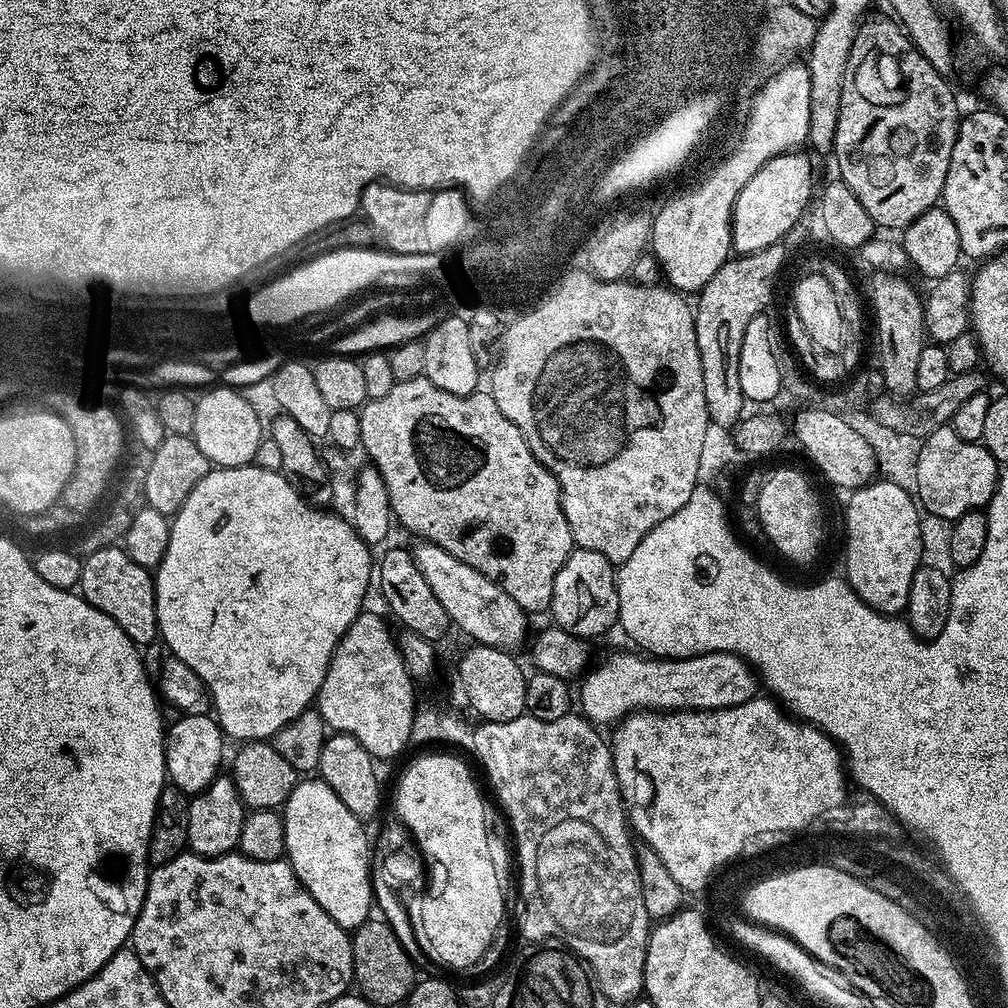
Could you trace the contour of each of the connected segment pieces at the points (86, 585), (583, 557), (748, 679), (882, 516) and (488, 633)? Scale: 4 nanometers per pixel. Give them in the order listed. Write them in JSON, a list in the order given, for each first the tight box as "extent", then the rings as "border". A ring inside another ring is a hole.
[{"extent":[79,546,160,646],"border":[[[109,546],[83,557],[80,566],[79,591],[88,603],[102,610],[137,646],[147,646],[157,639],[160,627],[156,621],[156,585],[151,571],[131,560],[123,547]]]},{"extent":[549,549,620,640],"border":[[[573,549],[554,580],[554,594],[549,608],[553,623],[580,639],[594,640],[617,625],[620,616],[616,568],[598,551]]]},{"extent":[579,651,758,726],"border":[[[631,651],[610,653],[579,681],[579,711],[597,726],[615,725],[633,712],[709,712],[750,702],[758,695],[758,677],[752,665],[729,652],[669,660]]]},{"extent":[843,478,922,616],"border":[[[877,478],[849,496],[852,497],[848,500],[848,545],[844,548],[843,575],[858,598],[874,610],[885,616],[903,613],[910,596],[910,584],[922,565],[921,509],[913,493],[902,490],[887,478]]]},{"extent":[411,540,530,650],"border":[[[420,540],[417,548],[411,549],[414,562],[418,570],[422,570],[422,578],[430,582],[430,590],[434,590],[434,595],[438,602],[442,602],[442,610],[446,610],[449,621],[456,624],[471,639],[478,644],[488,644],[492,648],[502,648],[505,650],[516,650],[520,643],[527,641],[530,636],[528,632],[529,613],[524,611],[502,586],[490,582],[474,566],[466,566],[454,554],[446,554],[442,546],[434,546],[429,540]]]}]

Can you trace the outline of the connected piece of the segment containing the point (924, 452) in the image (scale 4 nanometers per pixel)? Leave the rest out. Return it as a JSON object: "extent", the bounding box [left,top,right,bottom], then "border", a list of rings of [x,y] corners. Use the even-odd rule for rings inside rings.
{"extent":[915,426,998,521],"border":[[[945,426],[923,437],[919,448],[921,453],[918,455],[917,464],[918,490],[915,495],[918,497],[919,503],[922,505],[925,513],[954,521],[967,512],[987,509],[993,494],[996,493],[998,465],[995,458],[984,449],[983,443],[958,438],[958,434],[952,427]]]}

